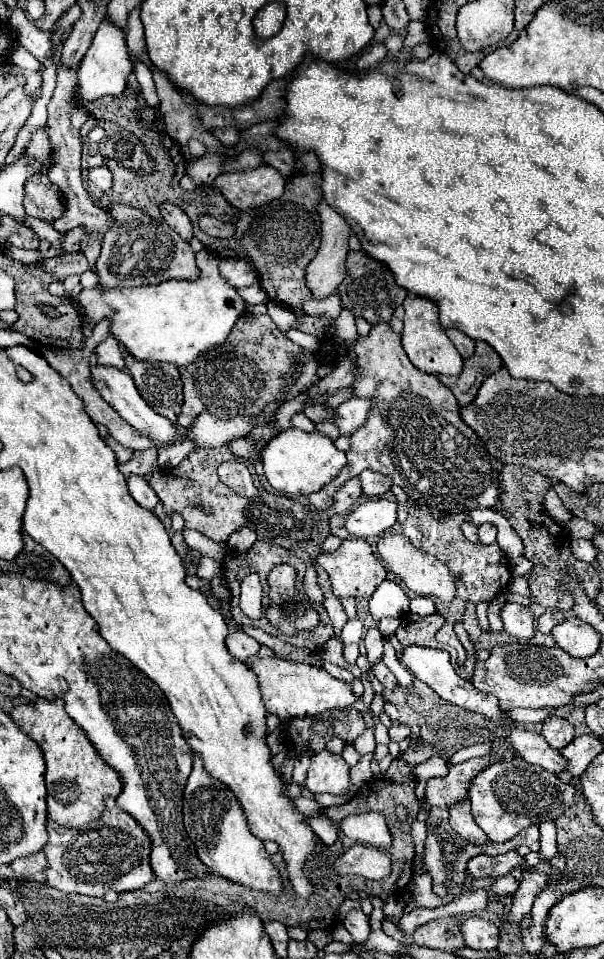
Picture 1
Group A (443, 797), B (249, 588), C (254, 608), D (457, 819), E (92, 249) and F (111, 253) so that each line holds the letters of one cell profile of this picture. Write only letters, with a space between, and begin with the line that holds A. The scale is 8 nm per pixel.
A
B C
D
E
F

